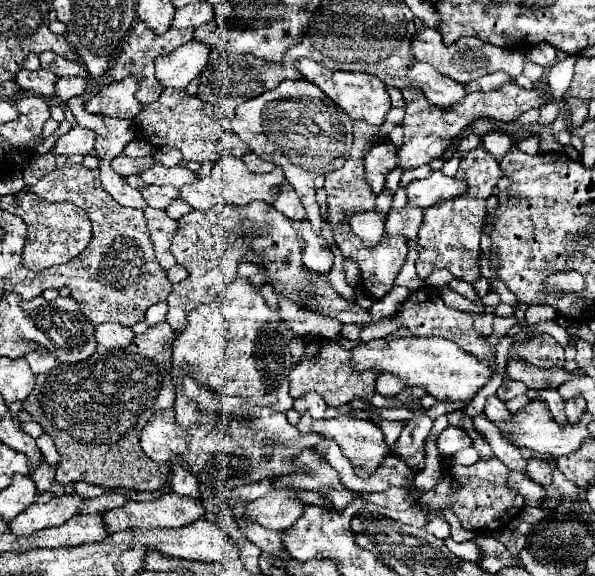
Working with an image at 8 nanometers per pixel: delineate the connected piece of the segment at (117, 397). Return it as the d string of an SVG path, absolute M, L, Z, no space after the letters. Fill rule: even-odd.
M168 323L150 327L146 333L132 339L122 351L96 351L90 359L74 365L60 365L56 371L38 375L34 391L22 401L22 411L30 413L46 435L54 439L60 461L56 469L58 483L86 481L98 487L130 487L140 491L156 491L170 479L170 467L166 463L152 461L138 447L140 429L154 411L172 407L174 385L172 385L172 339L176 331Z

